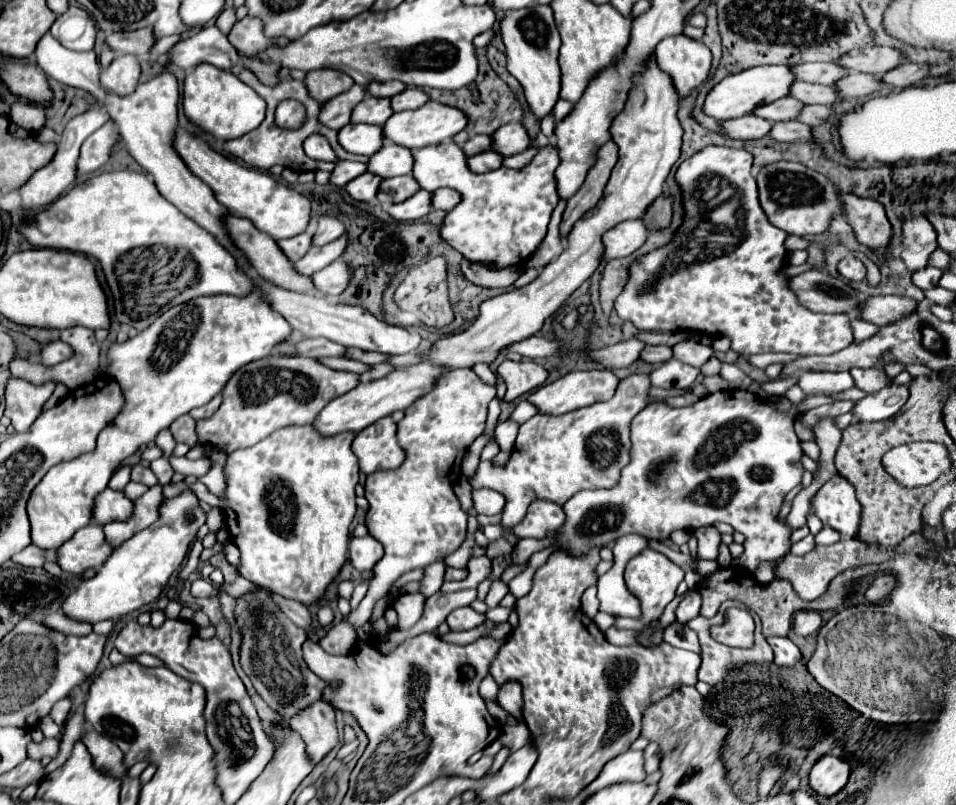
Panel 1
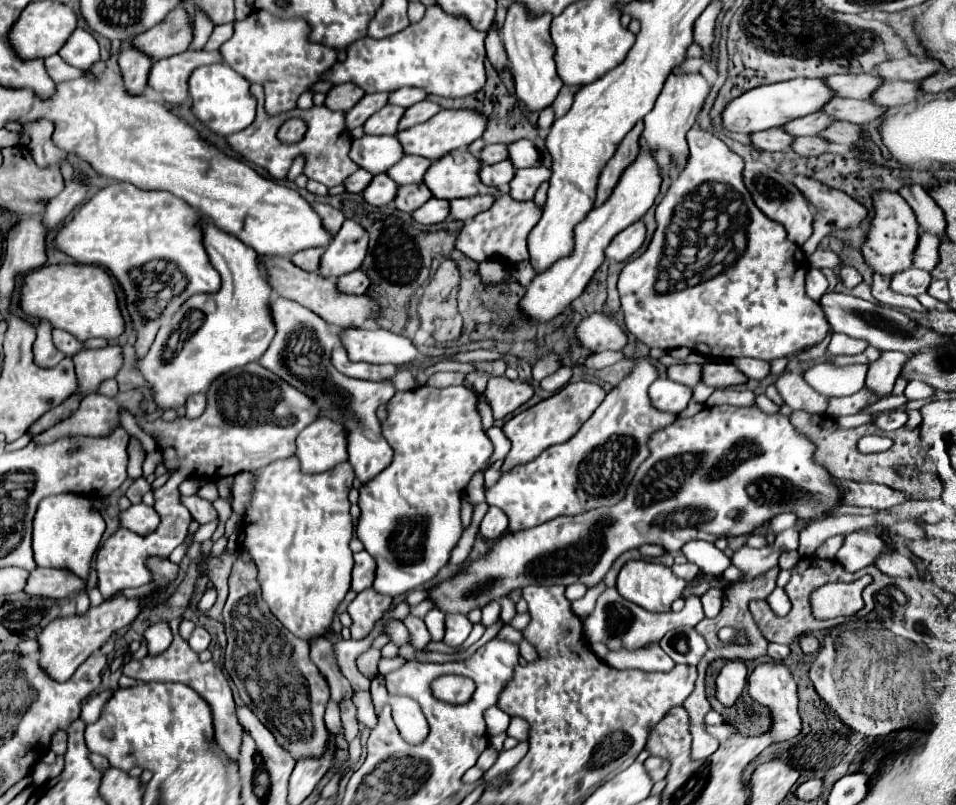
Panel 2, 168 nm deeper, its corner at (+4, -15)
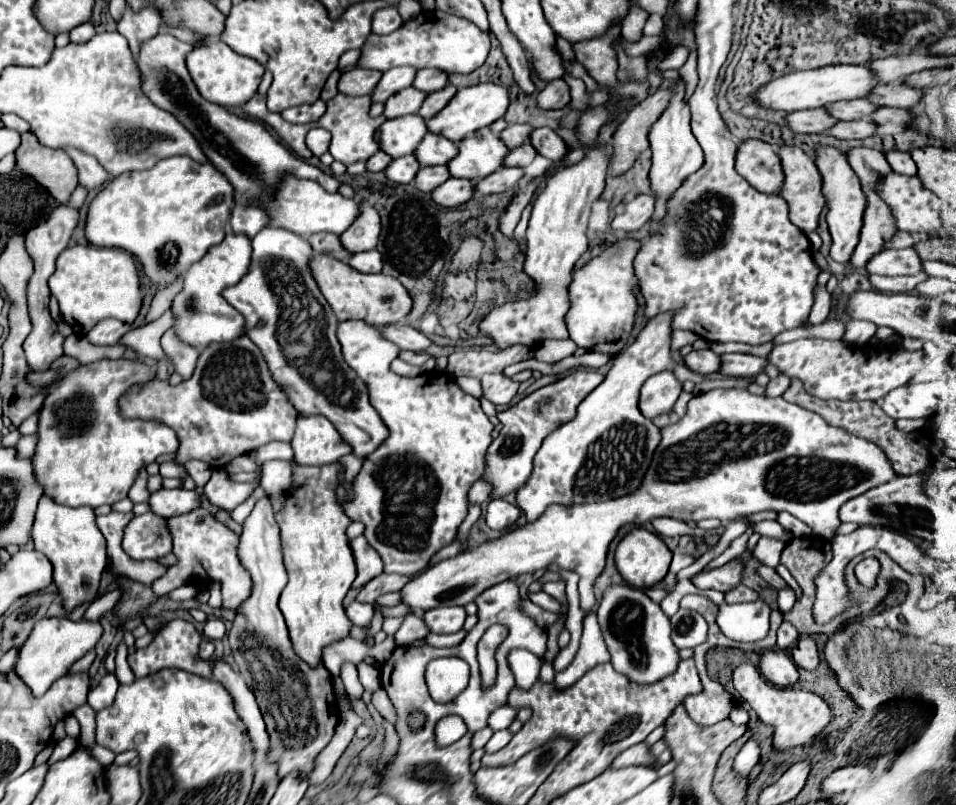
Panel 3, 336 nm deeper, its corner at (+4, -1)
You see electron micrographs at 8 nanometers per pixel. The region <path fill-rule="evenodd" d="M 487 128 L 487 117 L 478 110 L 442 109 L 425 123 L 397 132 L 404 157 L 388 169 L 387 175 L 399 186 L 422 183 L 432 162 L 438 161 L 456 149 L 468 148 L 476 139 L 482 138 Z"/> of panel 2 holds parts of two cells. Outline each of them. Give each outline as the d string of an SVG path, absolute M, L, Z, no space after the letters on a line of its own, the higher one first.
M442 109L425 123L397 132L404 154L418 155L438 161L456 149L468 148L476 139L482 138L487 128L487 117L478 110Z
M405 154L398 163L388 169L387 175L399 186L422 183L433 160L418 155Z

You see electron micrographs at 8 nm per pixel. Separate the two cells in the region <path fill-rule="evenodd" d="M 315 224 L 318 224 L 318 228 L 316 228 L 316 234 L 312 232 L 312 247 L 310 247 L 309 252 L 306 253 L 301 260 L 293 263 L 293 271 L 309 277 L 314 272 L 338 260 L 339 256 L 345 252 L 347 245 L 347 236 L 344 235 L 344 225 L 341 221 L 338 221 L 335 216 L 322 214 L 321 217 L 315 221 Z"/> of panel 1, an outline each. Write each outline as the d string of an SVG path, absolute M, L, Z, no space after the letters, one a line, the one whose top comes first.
M322 214L315 224L318 224L318 228L316 234L312 232L312 246L321 247L330 241L336 241L345 232L343 223L331 214Z
M339 236L338 240L330 241L321 247L312 246L301 260L293 263L293 271L309 276L314 272L332 264L345 252L347 236Z

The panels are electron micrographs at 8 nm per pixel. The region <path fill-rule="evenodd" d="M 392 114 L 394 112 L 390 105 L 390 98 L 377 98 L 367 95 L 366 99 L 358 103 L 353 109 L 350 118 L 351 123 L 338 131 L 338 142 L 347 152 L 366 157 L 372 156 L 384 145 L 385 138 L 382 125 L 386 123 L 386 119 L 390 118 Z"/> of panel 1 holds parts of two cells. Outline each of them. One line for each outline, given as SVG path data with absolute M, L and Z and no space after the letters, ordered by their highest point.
M367 95L366 99L358 103L351 113L353 124L368 123L382 126L386 119L394 114L390 105L390 98L377 98Z
M349 123L341 128L337 135L344 150L356 155L372 156L384 145L382 126L368 123Z

